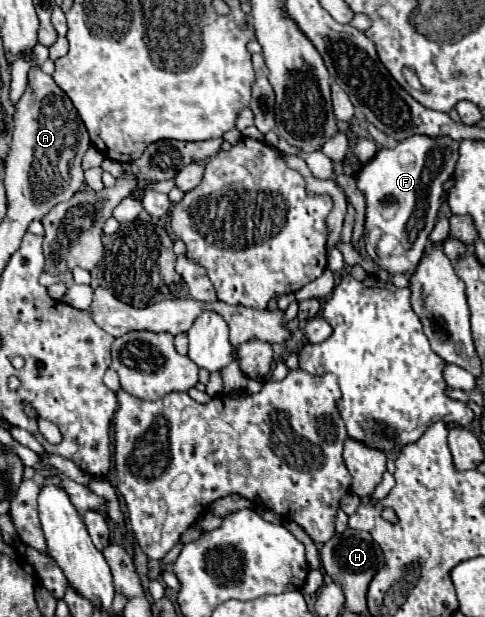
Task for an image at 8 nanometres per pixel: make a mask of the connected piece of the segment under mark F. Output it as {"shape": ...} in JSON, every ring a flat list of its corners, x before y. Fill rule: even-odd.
{"shape":[[414,135,412,139,398,143,396,149,380,149,374,159,364,163,358,171,356,179,368,205,364,233,366,251,390,275,412,273,418,267,428,235,436,223,440,203,444,201,442,183,452,177,458,161,458,147,460,143,448,137,428,139,424,135],[382,237,394,239,394,249,386,255,378,253]]}

